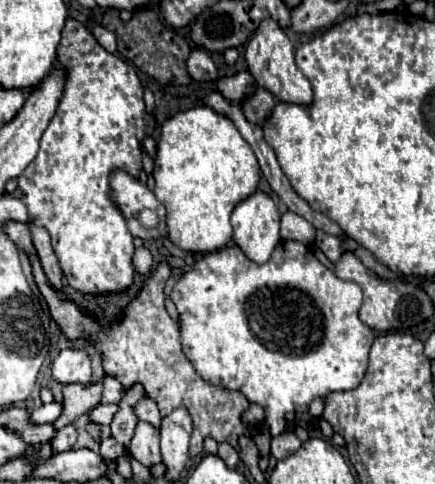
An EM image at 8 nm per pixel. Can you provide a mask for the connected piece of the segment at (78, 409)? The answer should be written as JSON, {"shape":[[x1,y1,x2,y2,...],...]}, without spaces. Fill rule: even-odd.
{"shape":[[102,381,90,383,88,387,76,383,66,385,63,388,62,415,54,421,54,427,60,429,68,421,74,421,76,417,88,413,94,405,100,403,100,397,102,397]]}

